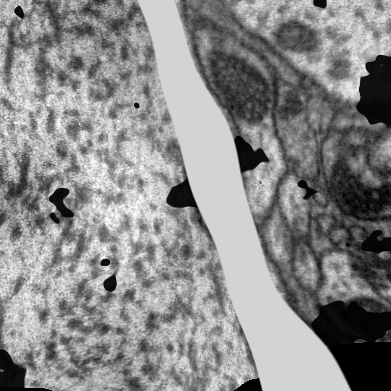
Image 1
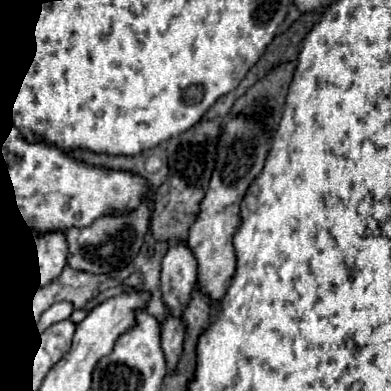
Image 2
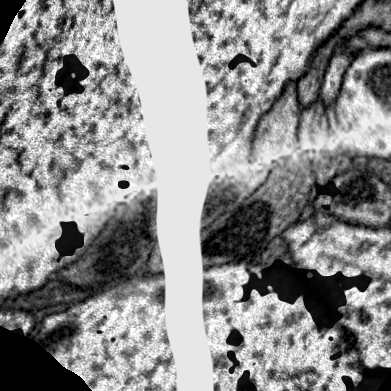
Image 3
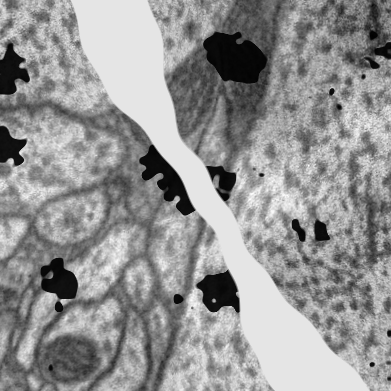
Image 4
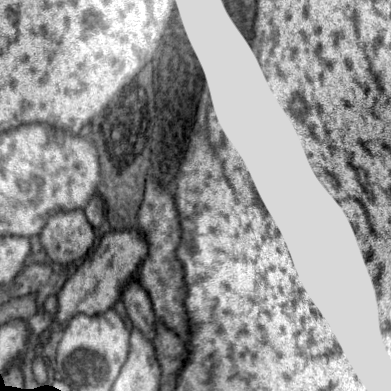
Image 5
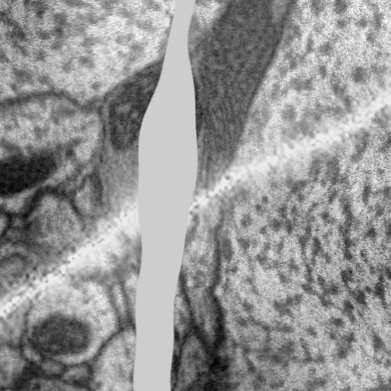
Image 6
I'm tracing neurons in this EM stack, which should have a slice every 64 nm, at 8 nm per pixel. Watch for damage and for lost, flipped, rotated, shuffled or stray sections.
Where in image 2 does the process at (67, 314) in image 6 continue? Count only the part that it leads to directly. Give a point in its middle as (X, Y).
(131, 377)

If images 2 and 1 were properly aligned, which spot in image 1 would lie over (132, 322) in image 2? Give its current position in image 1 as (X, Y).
(345, 265)

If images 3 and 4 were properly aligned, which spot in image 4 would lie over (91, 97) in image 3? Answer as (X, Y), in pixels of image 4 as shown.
(331, 183)

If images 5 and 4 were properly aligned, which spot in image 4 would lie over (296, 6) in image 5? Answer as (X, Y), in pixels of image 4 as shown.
(333, 9)

